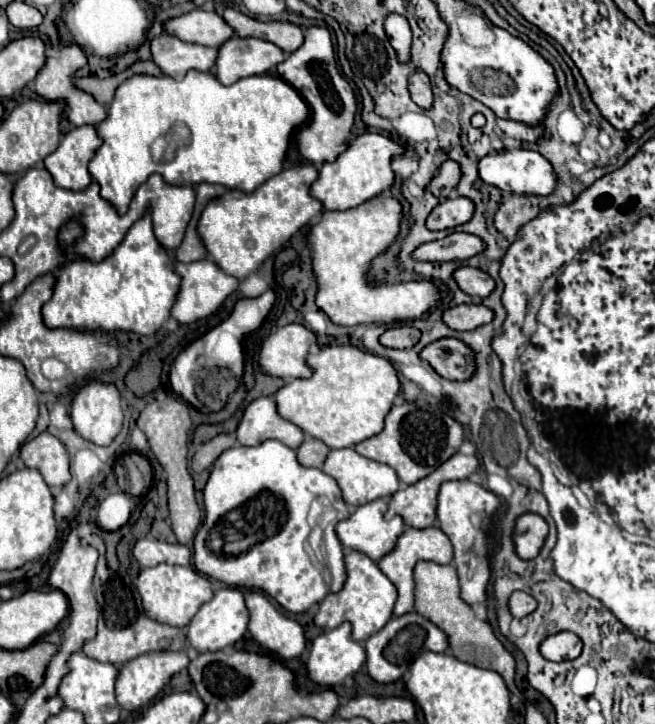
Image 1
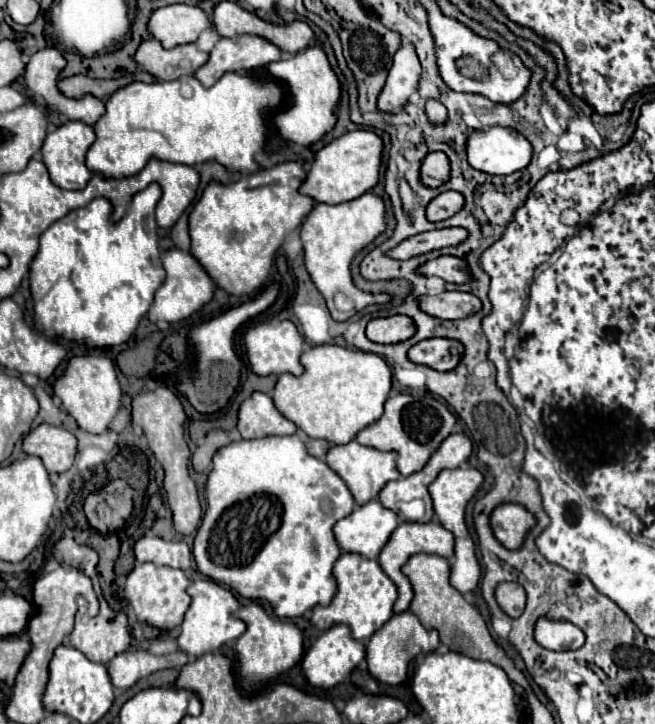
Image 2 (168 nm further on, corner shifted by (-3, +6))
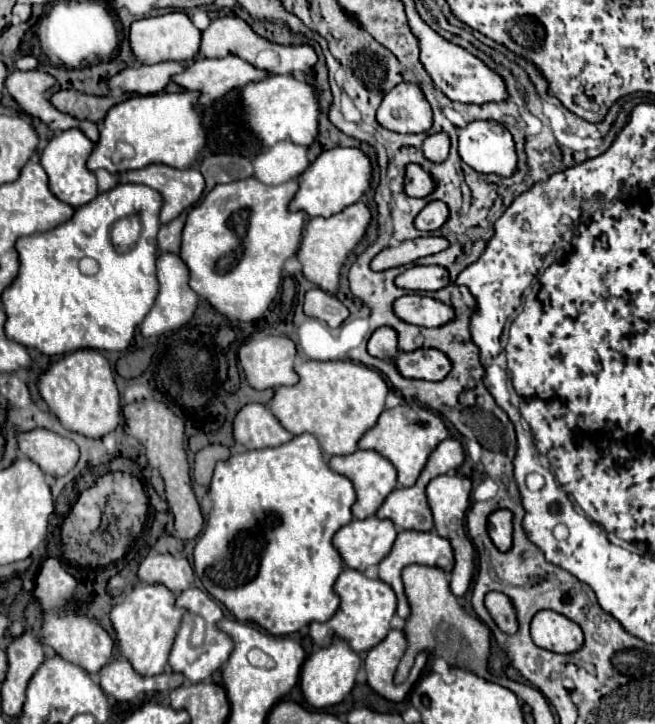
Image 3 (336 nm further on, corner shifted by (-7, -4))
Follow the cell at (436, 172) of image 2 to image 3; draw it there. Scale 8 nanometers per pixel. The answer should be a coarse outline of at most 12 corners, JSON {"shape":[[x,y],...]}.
{"shape":[[407,165],[405,193],[427,197],[435,191],[435,179],[423,167]]}

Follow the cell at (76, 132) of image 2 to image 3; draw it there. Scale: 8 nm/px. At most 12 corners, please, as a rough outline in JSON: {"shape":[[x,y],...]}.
{"shape":[[79,129],[41,153],[49,189],[73,207],[99,193],[85,167],[93,147]]}

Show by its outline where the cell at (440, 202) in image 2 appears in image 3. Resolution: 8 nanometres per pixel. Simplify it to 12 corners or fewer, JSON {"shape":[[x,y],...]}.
{"shape":[[431,201],[417,215],[415,227],[435,231],[447,221],[447,203]]}

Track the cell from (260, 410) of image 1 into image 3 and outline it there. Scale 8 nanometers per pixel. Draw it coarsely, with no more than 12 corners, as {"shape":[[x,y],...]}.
{"shape":[[261,403],[237,413],[233,435],[247,449],[293,439]]}

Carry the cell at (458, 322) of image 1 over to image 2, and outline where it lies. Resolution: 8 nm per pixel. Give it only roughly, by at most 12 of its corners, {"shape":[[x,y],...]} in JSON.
{"shape":[[473,293],[419,295],[419,309],[437,319],[463,319],[481,309]]}

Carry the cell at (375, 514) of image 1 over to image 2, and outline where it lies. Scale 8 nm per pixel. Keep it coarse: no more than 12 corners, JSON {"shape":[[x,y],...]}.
{"shape":[[373,499],[339,519],[343,551],[377,559],[397,515]]}

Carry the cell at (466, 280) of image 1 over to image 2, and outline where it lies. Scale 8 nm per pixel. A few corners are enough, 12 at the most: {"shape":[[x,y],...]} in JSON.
{"shape":[[449,255],[425,261],[415,271],[441,277],[447,283],[465,283],[463,261]]}

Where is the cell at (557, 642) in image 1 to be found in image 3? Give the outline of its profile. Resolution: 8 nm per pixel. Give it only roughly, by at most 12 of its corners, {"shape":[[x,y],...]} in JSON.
{"shape":[[539,611],[533,643],[553,653],[575,653],[583,631],[565,615]]}

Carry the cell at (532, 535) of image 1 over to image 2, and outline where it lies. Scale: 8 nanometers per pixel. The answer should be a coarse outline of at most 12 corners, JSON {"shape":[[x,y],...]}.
{"shape":[[515,503],[493,509],[489,525],[507,549],[523,543],[531,513]]}

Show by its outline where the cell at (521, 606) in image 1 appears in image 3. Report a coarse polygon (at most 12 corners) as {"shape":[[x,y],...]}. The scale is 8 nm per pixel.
{"shape":[[499,591],[485,595],[497,627],[507,635],[519,629],[515,605]]}

